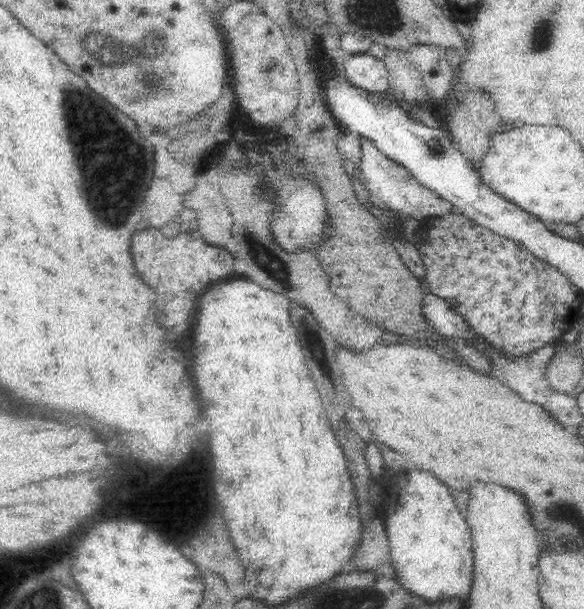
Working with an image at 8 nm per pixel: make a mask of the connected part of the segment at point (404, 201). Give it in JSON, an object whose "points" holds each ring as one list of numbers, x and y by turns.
{"points":[[369,139,362,140,362,183,370,193,372,199,380,206,391,211,408,214,409,216,424,219,442,219,456,210,450,202,440,199,434,192,422,187,408,170,400,167,397,163,386,159]]}

